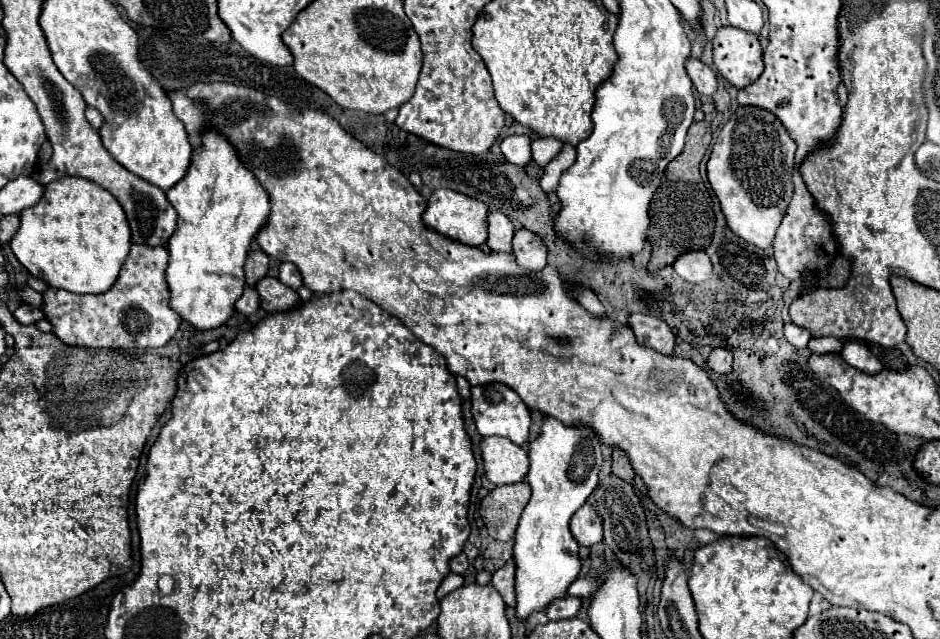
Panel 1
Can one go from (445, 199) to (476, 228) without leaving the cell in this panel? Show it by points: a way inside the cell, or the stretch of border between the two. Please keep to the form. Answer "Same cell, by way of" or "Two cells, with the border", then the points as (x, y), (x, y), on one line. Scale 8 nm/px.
Same cell, by way of (450, 220)

